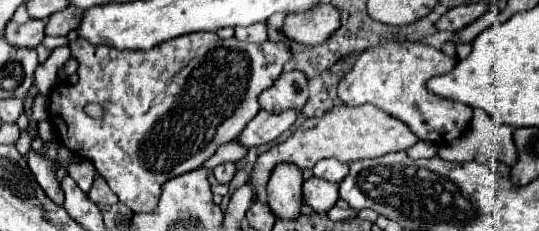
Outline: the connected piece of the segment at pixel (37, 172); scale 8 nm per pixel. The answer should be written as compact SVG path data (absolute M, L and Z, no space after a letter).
M30 149L26 153L26 159L28 159L30 171L34 173L34 177L36 177L38 185L44 189L44 193L50 195L50 199L54 203L62 205L64 203L64 191L62 191L62 187L60 187L60 183L56 179L56 169L58 169L56 163L50 161L50 159L46 159L44 155L36 153L34 149Z

